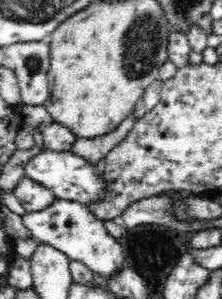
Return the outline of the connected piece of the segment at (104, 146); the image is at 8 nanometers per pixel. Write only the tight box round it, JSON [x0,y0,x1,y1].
[71,114,137,165]

